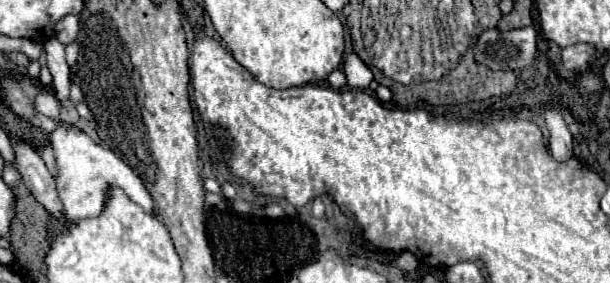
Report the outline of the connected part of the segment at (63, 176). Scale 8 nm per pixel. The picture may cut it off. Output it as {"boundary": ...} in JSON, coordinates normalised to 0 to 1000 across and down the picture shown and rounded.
{"boundary":[[[97,449],[90,470],[84,470],[84,512],[90,534],[90,583],[93,583],[90,647],[93,647],[97,703],[103,717],[103,753],[93,774],[100,795],[139,767],[159,767],[172,731],[179,661],[185,654],[198,661],[211,689],[211,703],[231,724],[241,753],[251,746],[254,717],[244,675],[238,668],[234,640],[182,527],[159,512],[149,484],[143,484],[130,456],[107,456],[107,449]]]}

